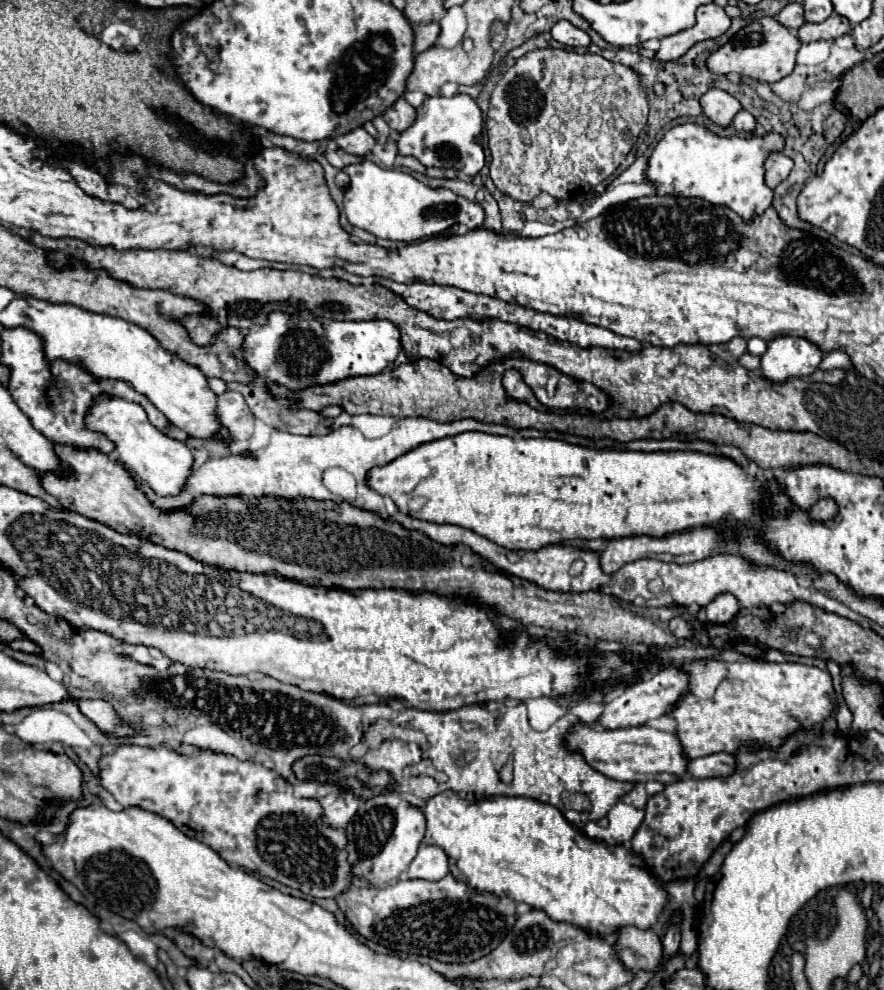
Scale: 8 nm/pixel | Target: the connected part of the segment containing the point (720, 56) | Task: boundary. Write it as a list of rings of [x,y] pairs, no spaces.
[[[766,16],[744,26],[740,32],[734,34],[730,42],[726,42],[716,52],[712,52],[706,60],[706,68],[714,74],[736,72],[740,76],[748,76],[748,78],[772,84],[782,80],[794,70],[798,48],[800,48],[800,40],[794,34],[790,34],[788,28],[780,26],[780,22]]]

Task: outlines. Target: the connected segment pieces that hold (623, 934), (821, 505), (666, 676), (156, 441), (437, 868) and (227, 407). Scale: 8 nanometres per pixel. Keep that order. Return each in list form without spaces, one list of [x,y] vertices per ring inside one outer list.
[[[622,928],[620,934],[622,950],[618,952],[620,960],[628,970],[644,970],[658,972],[664,964],[662,942],[654,930],[638,930],[638,928]]]
[[[822,498],[812,508],[808,508],[808,516],[814,518],[814,520],[820,520],[820,522],[830,520],[830,518],[836,516],[836,508],[834,506],[836,506],[836,502],[832,498]]]
[[[666,664],[660,670],[652,672],[652,676],[636,682],[634,686],[628,686],[622,690],[622,694],[610,702],[604,704],[604,712],[600,716],[600,724],[608,730],[614,728],[630,728],[630,726],[642,726],[652,718],[660,718],[676,708],[676,704],[688,694],[688,674],[680,666]]]
[[[102,394],[96,398],[86,422],[92,430],[106,434],[116,444],[120,460],[126,464],[126,468],[134,470],[140,480],[148,484],[158,496],[178,496],[184,490],[194,466],[192,452],[180,440],[170,438],[154,428],[140,404]]]
[[[420,846],[416,858],[406,870],[408,878],[440,880],[448,874],[448,858],[438,846]]]
[[[224,392],[218,396],[218,416],[236,440],[248,440],[254,434],[256,416],[248,410],[240,392]]]

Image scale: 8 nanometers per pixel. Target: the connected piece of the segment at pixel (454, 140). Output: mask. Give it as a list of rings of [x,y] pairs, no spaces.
[[[432,96],[416,108],[416,120],[404,132],[400,132],[396,148],[402,156],[414,156],[424,166],[454,166],[468,176],[476,176],[484,166],[482,136],[482,112],[478,104],[466,96]]]

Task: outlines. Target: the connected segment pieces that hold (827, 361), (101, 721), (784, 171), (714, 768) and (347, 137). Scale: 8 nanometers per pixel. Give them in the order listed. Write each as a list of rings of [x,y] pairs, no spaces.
[[[834,350],[834,352],[828,352],[828,354],[822,358],[822,362],[820,362],[818,368],[820,368],[820,370],[834,370],[834,368],[850,370],[852,364],[850,364],[850,360],[848,360],[848,356],[846,356],[844,352]]]
[[[80,700],[78,706],[102,732],[112,734],[112,736],[130,736],[132,734],[132,728],[122,718],[118,718],[118,714],[114,712],[114,708],[108,702]]]
[[[772,152],[766,156],[764,170],[766,170],[766,176],[764,176],[766,184],[774,189],[788,177],[792,170],[792,160],[780,152]]]
[[[718,752],[696,758],[688,764],[688,772],[696,778],[724,778],[736,770],[736,756]]]
[[[356,128],[348,134],[342,134],[336,138],[336,144],[348,152],[348,154],[356,154],[356,156],[364,156],[372,150],[372,146],[376,144],[376,140],[364,130],[364,128]]]

